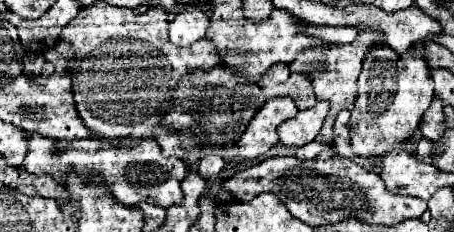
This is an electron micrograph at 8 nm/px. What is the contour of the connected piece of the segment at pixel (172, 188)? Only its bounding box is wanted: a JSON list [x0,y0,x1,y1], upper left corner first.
[21,133,187,207]

